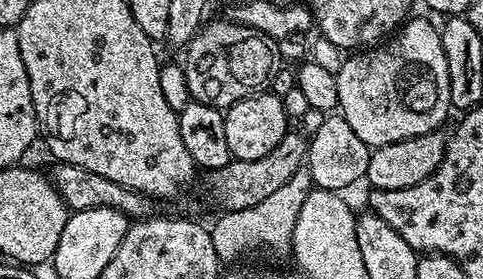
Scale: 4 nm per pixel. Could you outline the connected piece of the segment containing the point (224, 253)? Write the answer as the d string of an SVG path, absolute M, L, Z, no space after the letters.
M301 168L292 175L292 179L288 179L288 183L284 183L284 187L268 195L268 199L256 203L256 207L248 207L244 211L232 211L231 213L223 212L222 218L215 225L209 226L212 247L216 247L219 262L238 261L245 253L254 253L257 249L262 253L289 254L293 228L296 219L299 218L300 207L303 206L304 199L308 198L311 188L309 172Z

